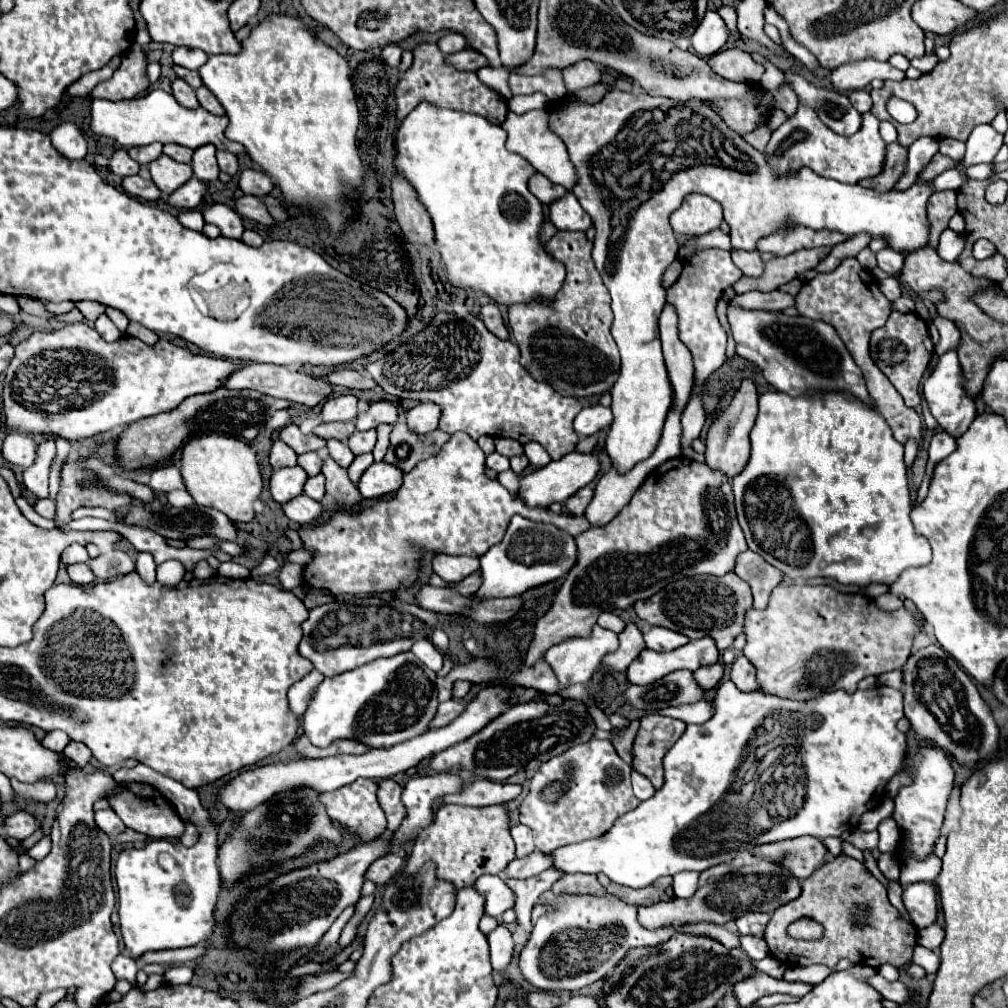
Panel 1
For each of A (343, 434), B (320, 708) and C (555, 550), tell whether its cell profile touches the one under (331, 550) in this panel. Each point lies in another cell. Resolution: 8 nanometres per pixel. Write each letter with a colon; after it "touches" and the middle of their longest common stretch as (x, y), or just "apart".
A: apart
B: apart
C: touches (545, 522)

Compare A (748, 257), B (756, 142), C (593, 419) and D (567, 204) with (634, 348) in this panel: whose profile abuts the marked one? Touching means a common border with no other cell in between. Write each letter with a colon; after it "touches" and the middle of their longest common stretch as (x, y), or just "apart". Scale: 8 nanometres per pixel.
A: touches (743, 249)
B: touches (750, 145)
C: touches (611, 418)
D: touches (582, 207)

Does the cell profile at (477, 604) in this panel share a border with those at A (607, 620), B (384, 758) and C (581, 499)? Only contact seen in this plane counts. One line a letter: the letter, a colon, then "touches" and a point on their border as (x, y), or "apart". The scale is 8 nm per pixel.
A: apart
B: apart
C: apart

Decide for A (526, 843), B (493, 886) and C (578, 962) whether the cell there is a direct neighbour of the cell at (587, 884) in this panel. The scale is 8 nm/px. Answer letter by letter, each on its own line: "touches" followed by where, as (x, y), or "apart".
A: apart
B: apart
C: touches (578, 894)

